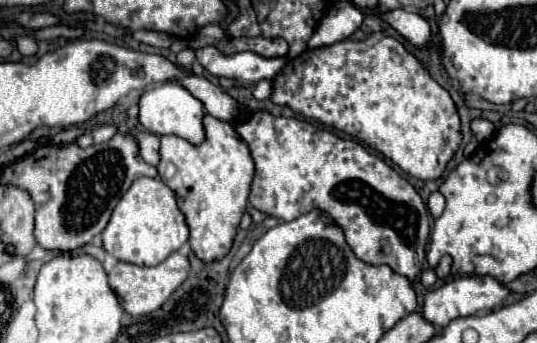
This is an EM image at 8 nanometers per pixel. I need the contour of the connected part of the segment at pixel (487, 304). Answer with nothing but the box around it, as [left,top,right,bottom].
[422,275,510,327]

